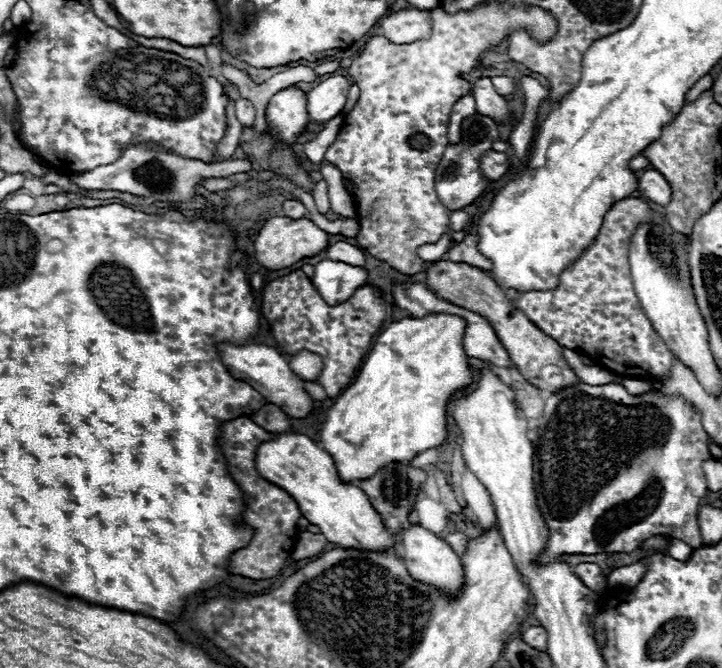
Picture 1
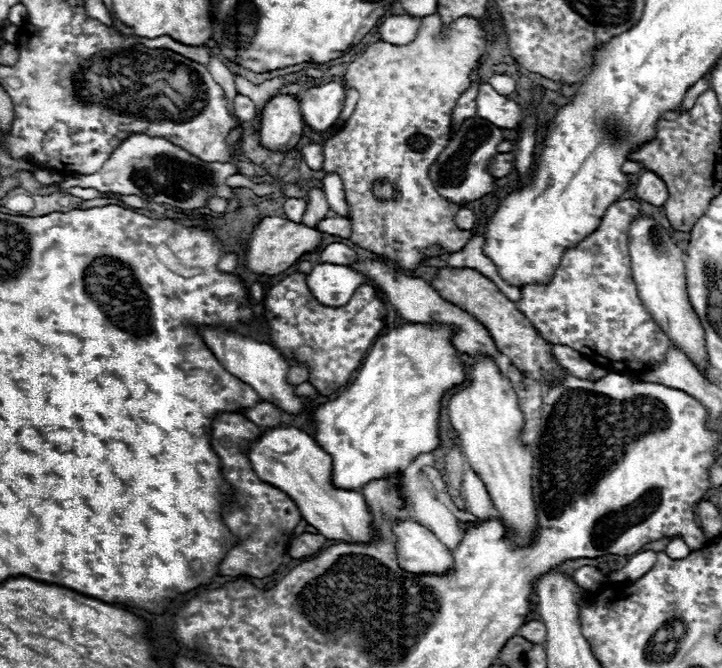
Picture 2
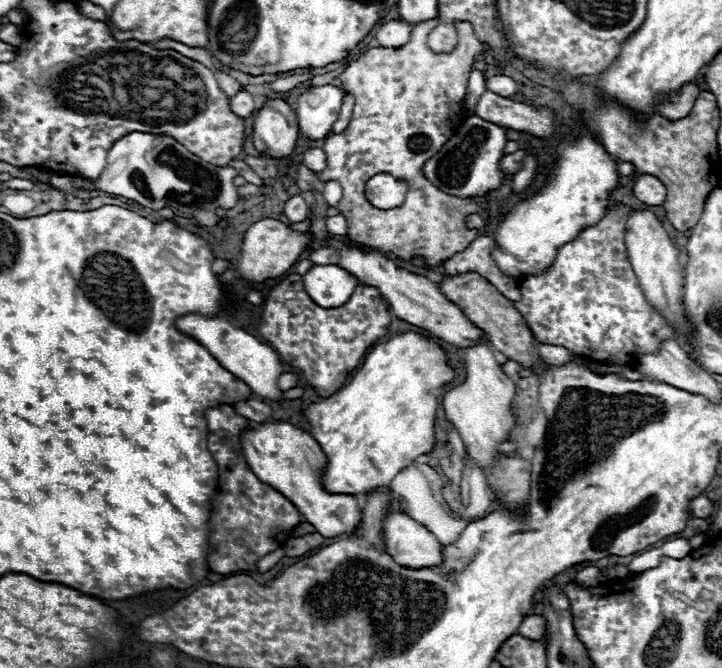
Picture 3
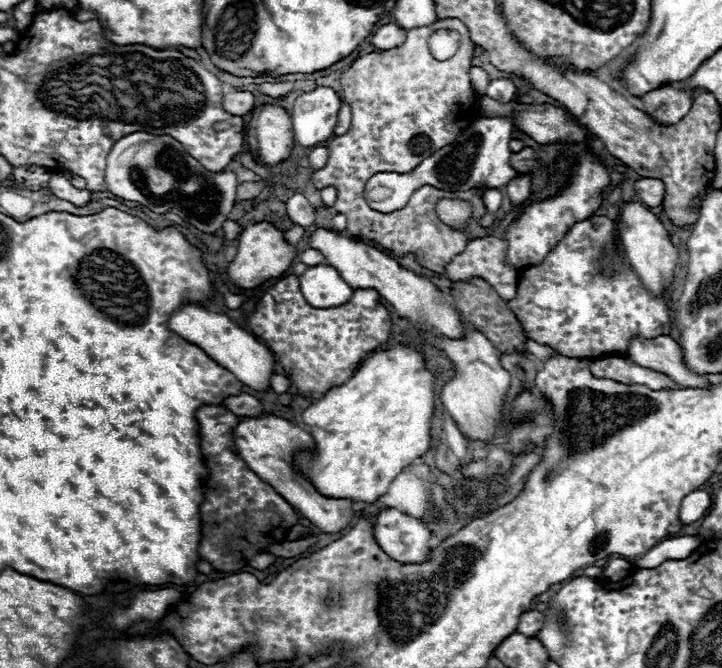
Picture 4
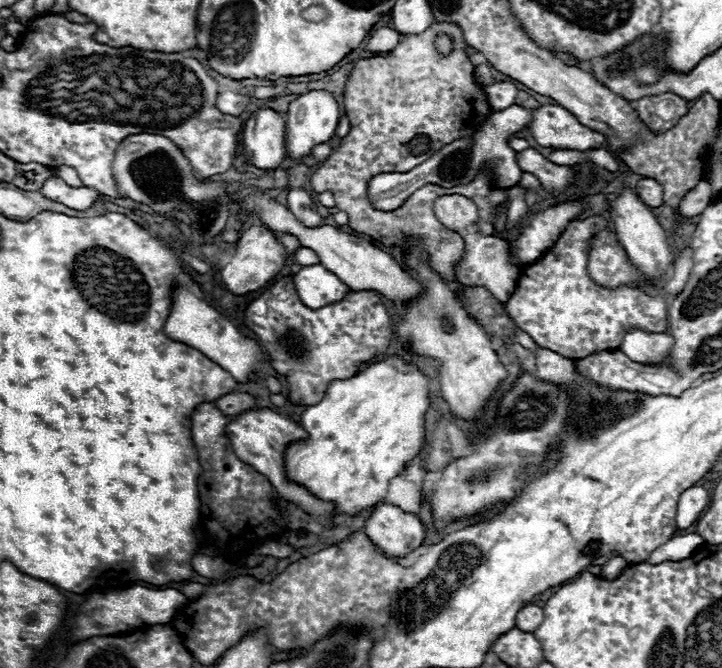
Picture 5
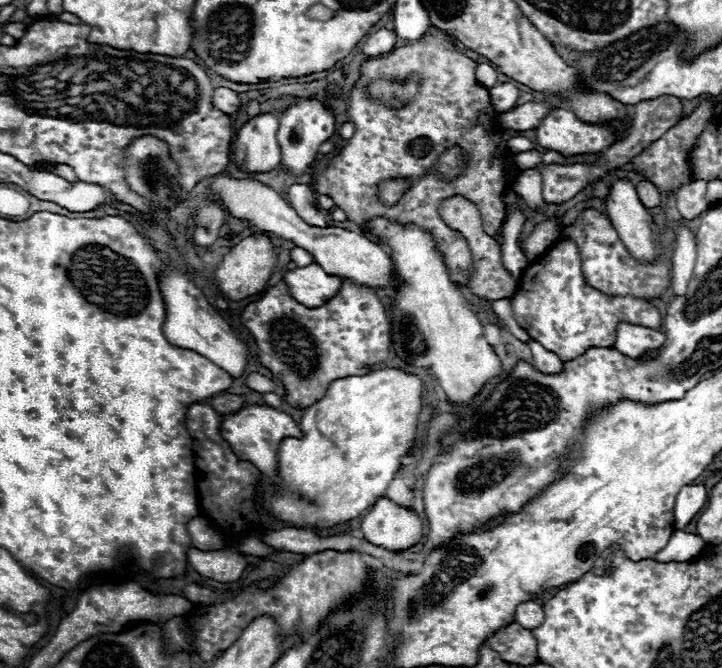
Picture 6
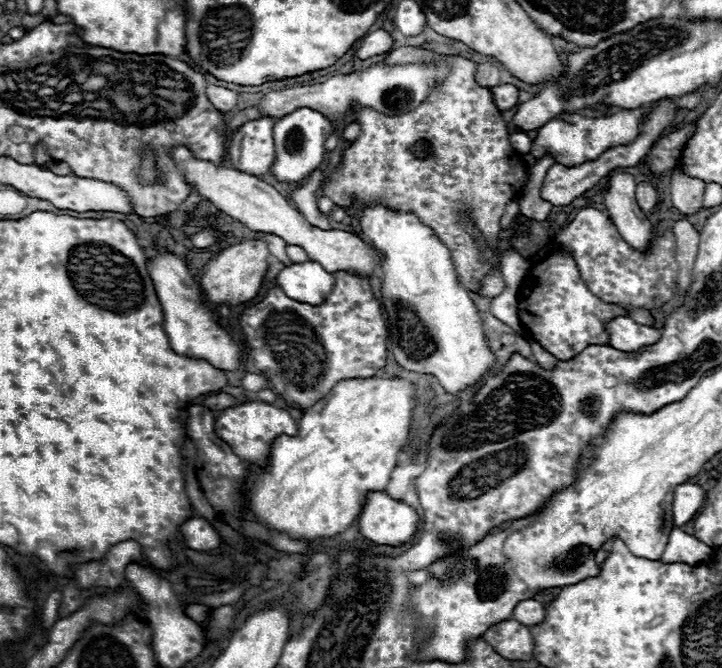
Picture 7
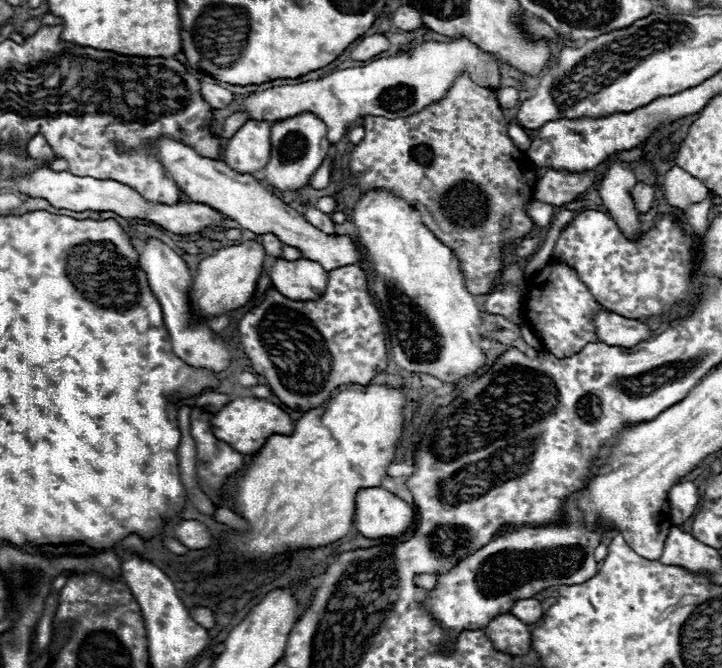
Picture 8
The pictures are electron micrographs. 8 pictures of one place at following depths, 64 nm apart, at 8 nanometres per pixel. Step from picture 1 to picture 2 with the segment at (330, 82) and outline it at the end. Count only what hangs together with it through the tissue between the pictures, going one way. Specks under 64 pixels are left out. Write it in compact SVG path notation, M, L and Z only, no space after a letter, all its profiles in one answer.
M330 80L326 84L308 88L302 92L300 98L300 110L304 116L304 122L324 134L340 116L344 108L344 96L346 96L346 86L340 80Z

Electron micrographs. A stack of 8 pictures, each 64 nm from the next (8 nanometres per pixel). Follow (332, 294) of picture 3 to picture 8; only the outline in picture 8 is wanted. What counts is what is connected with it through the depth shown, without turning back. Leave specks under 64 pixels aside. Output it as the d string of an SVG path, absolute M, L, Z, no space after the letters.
M276 258L274 266L264 266L264 272L270 274L272 278L272 284L274 288L288 296L290 300L318 300L322 298L324 290L326 290L326 284L328 284L328 272L318 264L318 262L312 262L312 260L282 260L282 258Z

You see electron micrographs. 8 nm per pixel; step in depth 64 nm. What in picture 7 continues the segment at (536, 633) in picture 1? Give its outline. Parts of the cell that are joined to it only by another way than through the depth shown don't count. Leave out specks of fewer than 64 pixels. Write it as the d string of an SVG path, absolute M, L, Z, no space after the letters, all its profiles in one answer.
M522 600L514 608L514 620L520 620L520 624L532 628L544 620L544 606L536 600Z

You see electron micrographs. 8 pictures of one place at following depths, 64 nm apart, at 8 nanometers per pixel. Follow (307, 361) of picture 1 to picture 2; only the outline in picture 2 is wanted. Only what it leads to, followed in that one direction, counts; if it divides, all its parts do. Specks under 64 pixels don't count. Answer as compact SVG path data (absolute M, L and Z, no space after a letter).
M292 364L292 370L288 372L290 384L302 384L302 382L308 382L308 378L310 378L310 372L306 364Z

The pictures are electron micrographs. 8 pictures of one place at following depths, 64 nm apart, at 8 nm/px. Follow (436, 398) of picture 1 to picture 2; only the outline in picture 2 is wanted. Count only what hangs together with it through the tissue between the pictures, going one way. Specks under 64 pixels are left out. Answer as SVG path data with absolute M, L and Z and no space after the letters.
M406 322L392 328L376 338L366 360L358 368L352 384L348 384L340 394L316 408L316 442L332 456L332 482L338 488L360 490L368 480L378 480L380 476L404 470L418 454L432 452L440 444L440 408L446 390L462 384L466 380L464 364L460 362L460 352L452 344L452 334L456 328L448 324L416 324Z

